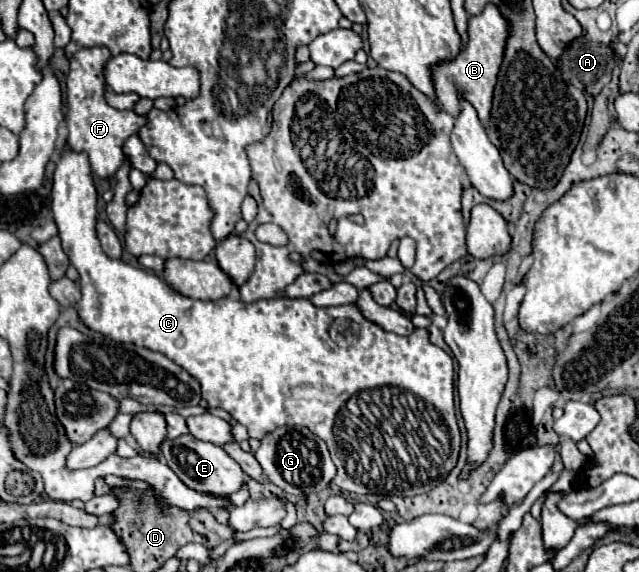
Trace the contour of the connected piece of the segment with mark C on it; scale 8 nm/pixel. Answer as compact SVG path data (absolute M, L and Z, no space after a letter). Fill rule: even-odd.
M64 149L54 171L52 211L62 239L62 249L80 273L82 299L76 307L80 319L90 329L120 343L132 343L168 355L168 359L184 367L200 383L202 399L212 407L226 409L238 423L246 425L250 437L264 439L264 435L284 425L308 427L314 435L326 441L338 469L334 483L342 491L358 495L374 493L384 497L412 497L428 493L448 477L460 453L460 429L454 413L453 358L430 343L426 329L416 329L406 337L388 333L380 325L368 321L354 303L344 307L316 307L310 299L290 297L276 297L248 305L230 297L218 299L216 303L188 299L154 273L106 257L96 235L96 201L98 193L88 155L84 151ZM338 317L344 319L344 347L330 337L330 327ZM396 445L404 445L408 453L404 451L400 455ZM404 455L408 455L406 459L420 459L420 469L408 469L402 463Z

